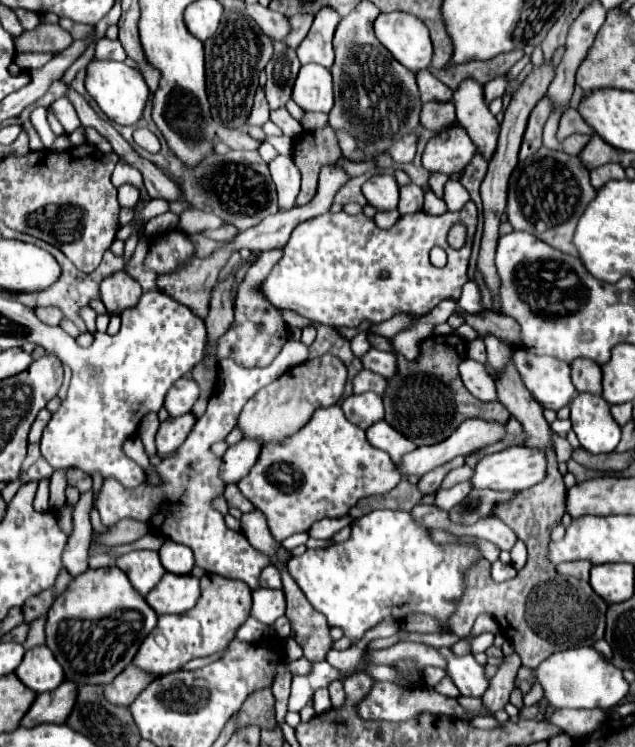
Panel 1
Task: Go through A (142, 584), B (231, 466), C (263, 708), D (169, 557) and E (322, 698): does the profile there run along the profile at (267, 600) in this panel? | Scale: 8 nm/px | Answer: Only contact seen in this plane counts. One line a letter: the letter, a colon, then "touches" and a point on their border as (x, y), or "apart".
A: apart
B: apart
C: apart
D: apart
E: apart

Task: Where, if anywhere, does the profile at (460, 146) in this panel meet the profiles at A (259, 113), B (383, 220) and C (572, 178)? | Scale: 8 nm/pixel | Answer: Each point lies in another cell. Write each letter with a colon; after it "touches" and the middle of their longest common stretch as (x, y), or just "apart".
A: apart
B: apart
C: apart

